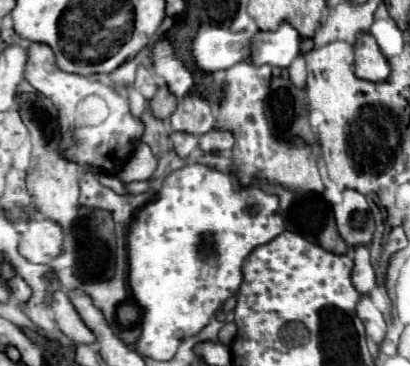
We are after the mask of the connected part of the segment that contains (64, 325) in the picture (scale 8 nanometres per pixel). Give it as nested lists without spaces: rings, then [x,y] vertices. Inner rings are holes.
[[[65,291],[53,293],[51,309],[55,315],[57,327],[61,329],[61,333],[65,337],[69,337],[73,343],[87,343],[87,345],[95,343],[95,335],[91,333],[91,329],[87,329],[87,325],[83,323],[83,319],[79,317],[75,307],[71,305],[69,297],[65,297]]]

